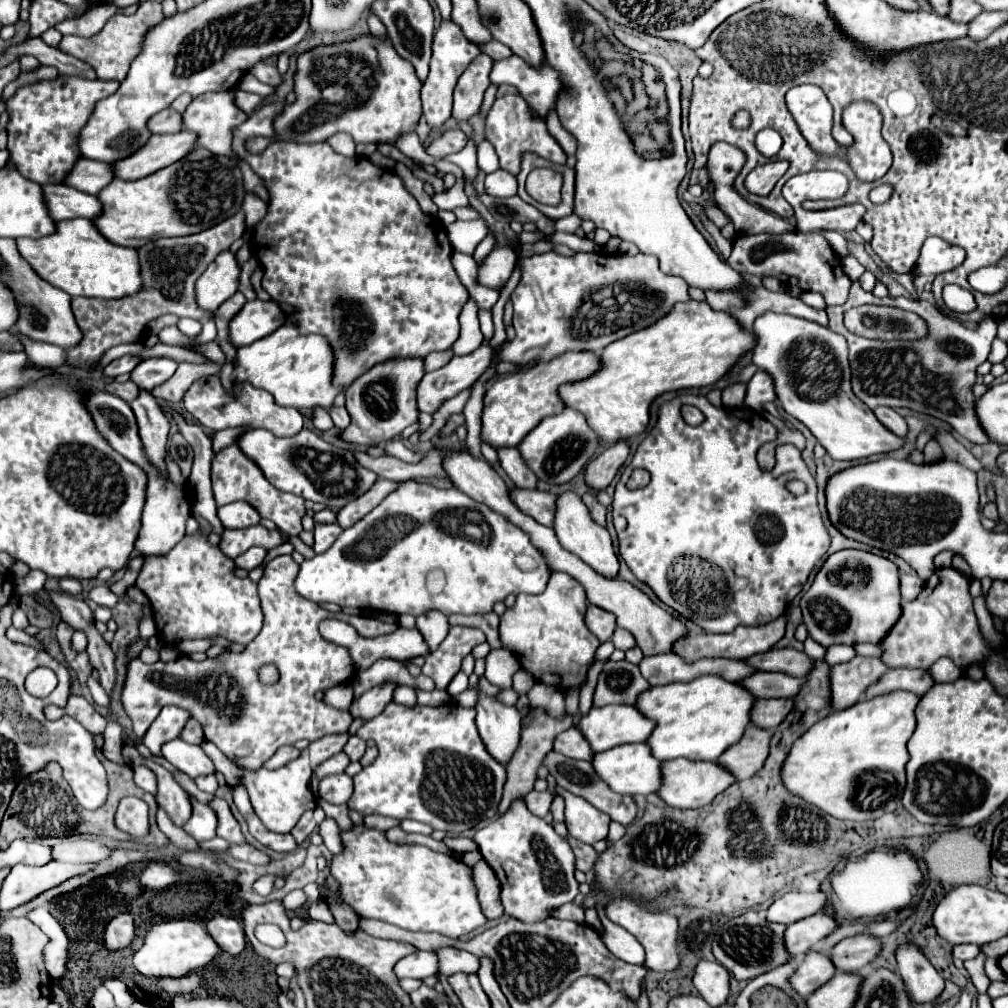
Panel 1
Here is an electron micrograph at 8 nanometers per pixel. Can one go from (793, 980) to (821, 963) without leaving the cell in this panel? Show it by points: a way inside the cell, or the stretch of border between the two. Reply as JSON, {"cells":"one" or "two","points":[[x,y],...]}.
{"cells":"one","points":[[808,977]]}

